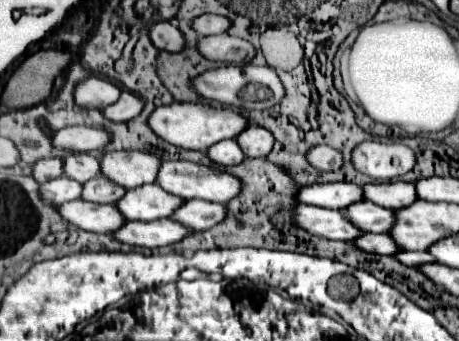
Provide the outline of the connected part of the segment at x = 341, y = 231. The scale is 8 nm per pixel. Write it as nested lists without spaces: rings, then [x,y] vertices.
[[[303,203],[293,207],[293,223],[297,223],[297,227],[305,229],[307,233],[325,239],[353,241],[355,237],[361,235],[361,231],[353,223],[349,223],[341,211],[303,205]]]

